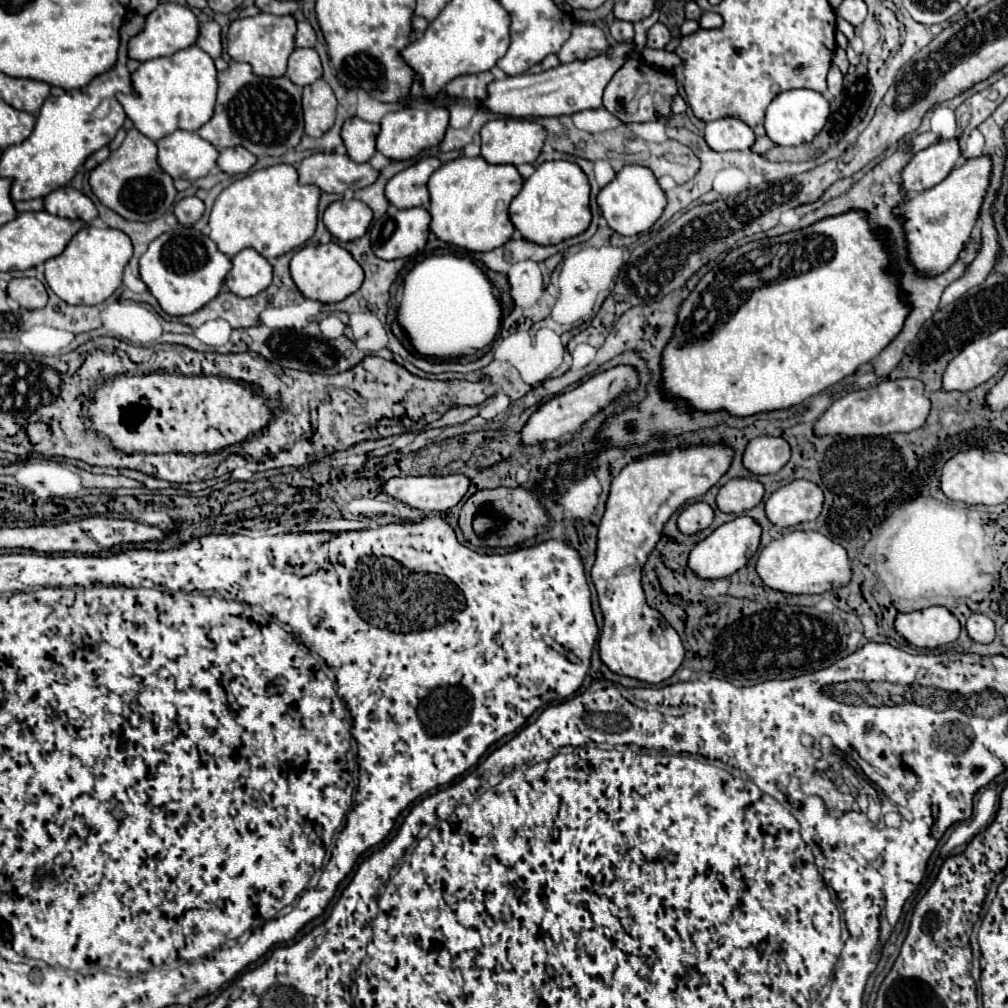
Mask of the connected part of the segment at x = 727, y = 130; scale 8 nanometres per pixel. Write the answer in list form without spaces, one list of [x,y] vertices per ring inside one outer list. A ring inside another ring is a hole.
[[[722,117],[706,123],[706,143],[714,151],[746,151],[754,145],[754,131],[736,117]]]

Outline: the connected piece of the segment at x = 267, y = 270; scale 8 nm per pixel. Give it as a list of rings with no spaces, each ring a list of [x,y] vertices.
[[[242,249],[232,257],[232,269],[224,283],[238,297],[254,297],[272,283],[272,265],[256,249]]]

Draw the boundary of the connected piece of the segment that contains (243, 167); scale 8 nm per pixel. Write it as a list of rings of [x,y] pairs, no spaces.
[[[232,147],[232,149],[222,149],[218,157],[218,167],[228,173],[228,175],[242,175],[248,173],[256,163],[256,155],[252,155],[244,147]]]

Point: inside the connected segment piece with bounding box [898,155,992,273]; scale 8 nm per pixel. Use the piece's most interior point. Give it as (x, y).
(939, 221)

